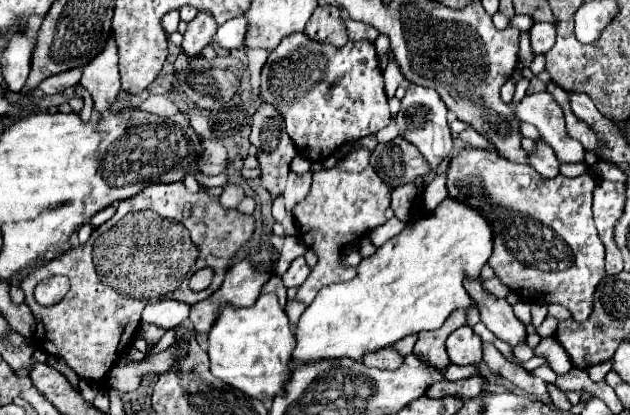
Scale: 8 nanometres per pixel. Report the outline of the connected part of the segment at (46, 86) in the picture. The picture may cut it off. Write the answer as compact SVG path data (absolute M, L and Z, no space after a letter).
M72 68L72 70L64 72L64 74L54 74L54 76L46 78L46 80L42 80L42 82L38 84L38 88L40 88L44 94L58 94L58 92L64 92L66 88L78 84L80 76L82 76L82 70L80 70L80 68Z

